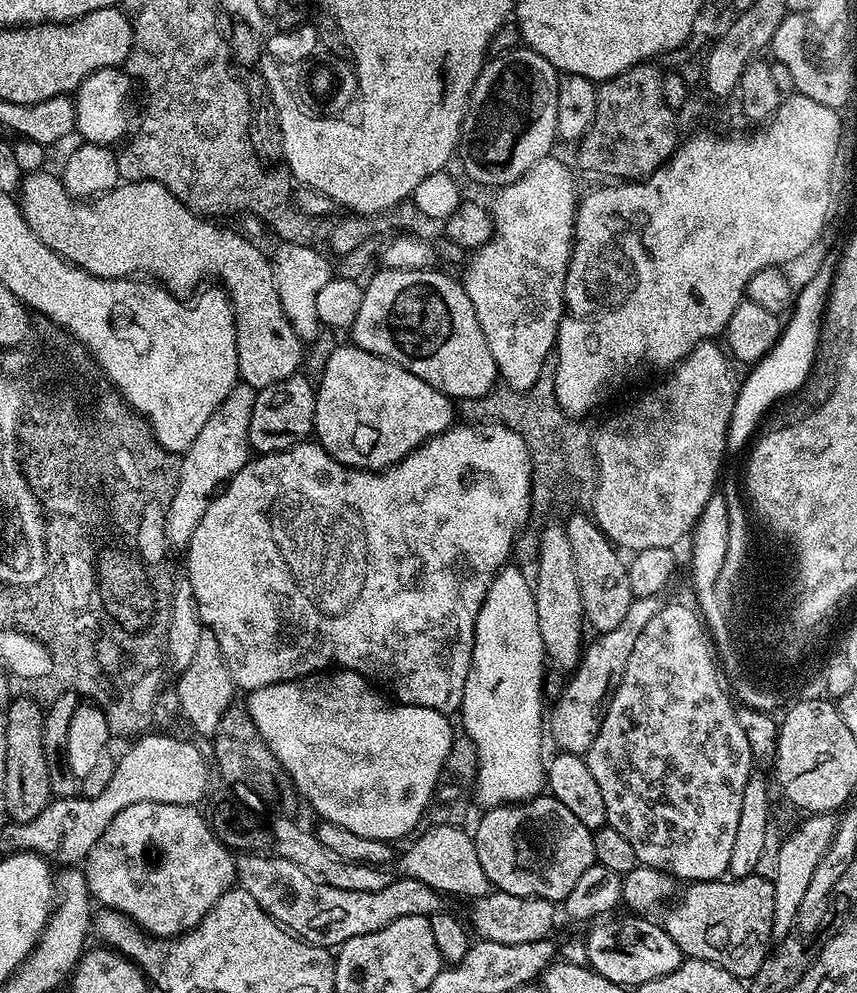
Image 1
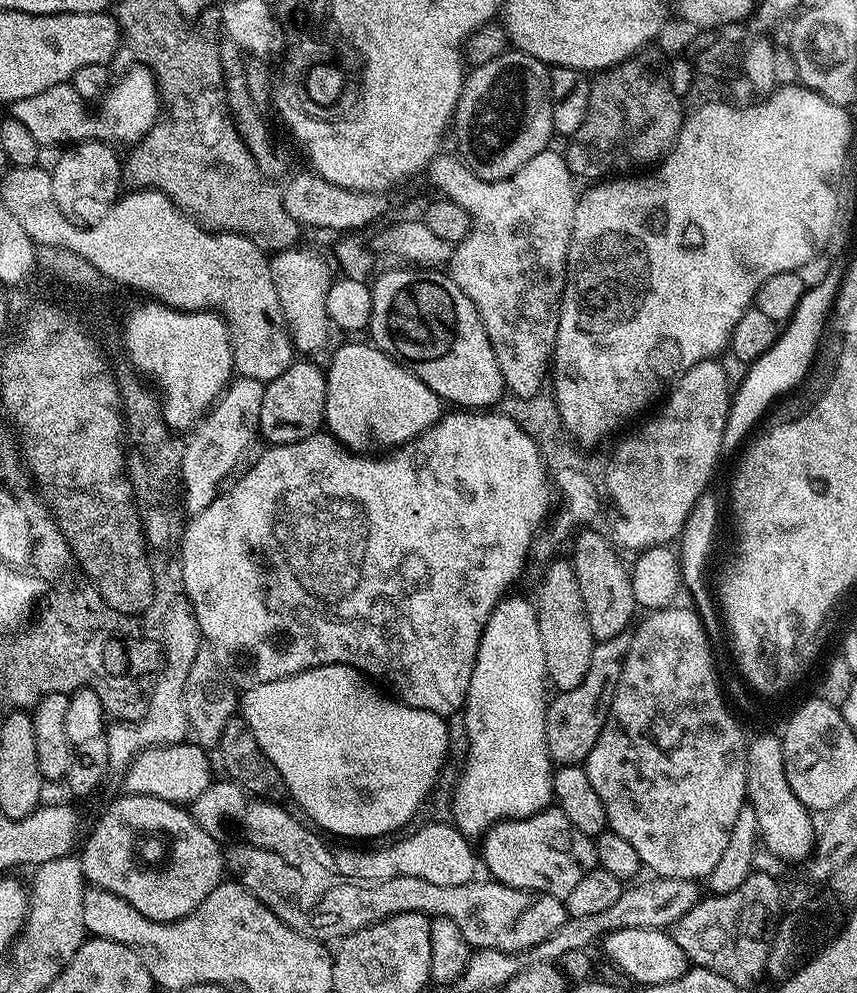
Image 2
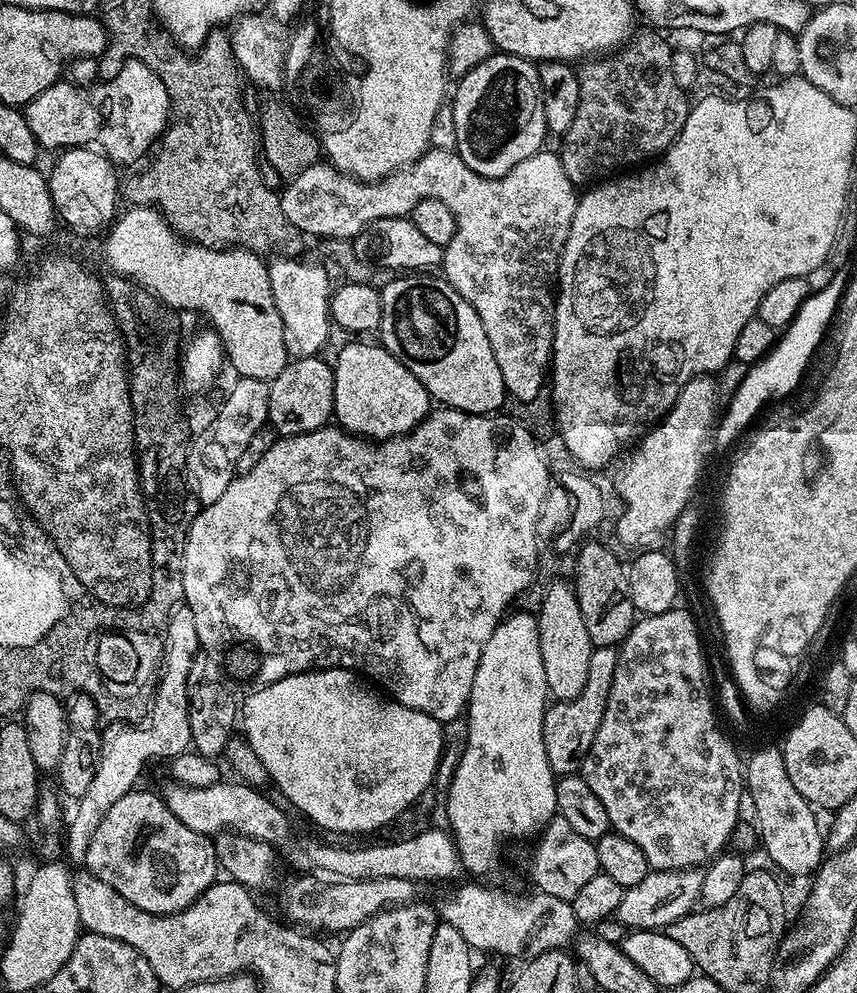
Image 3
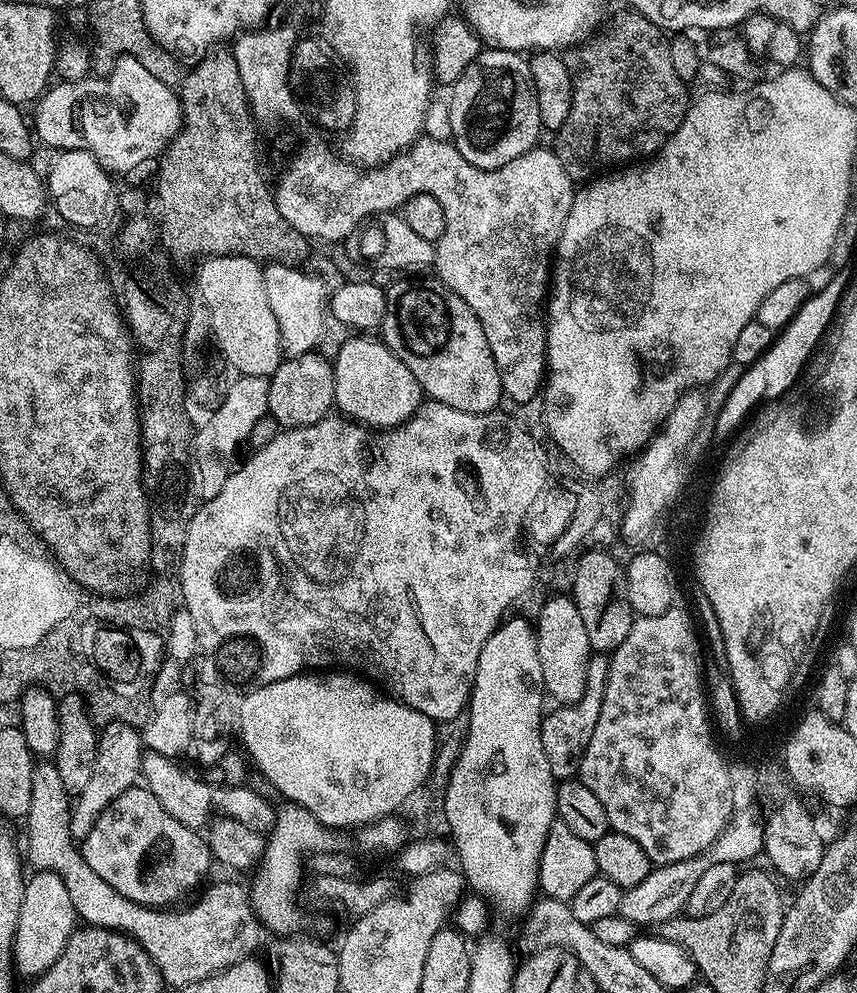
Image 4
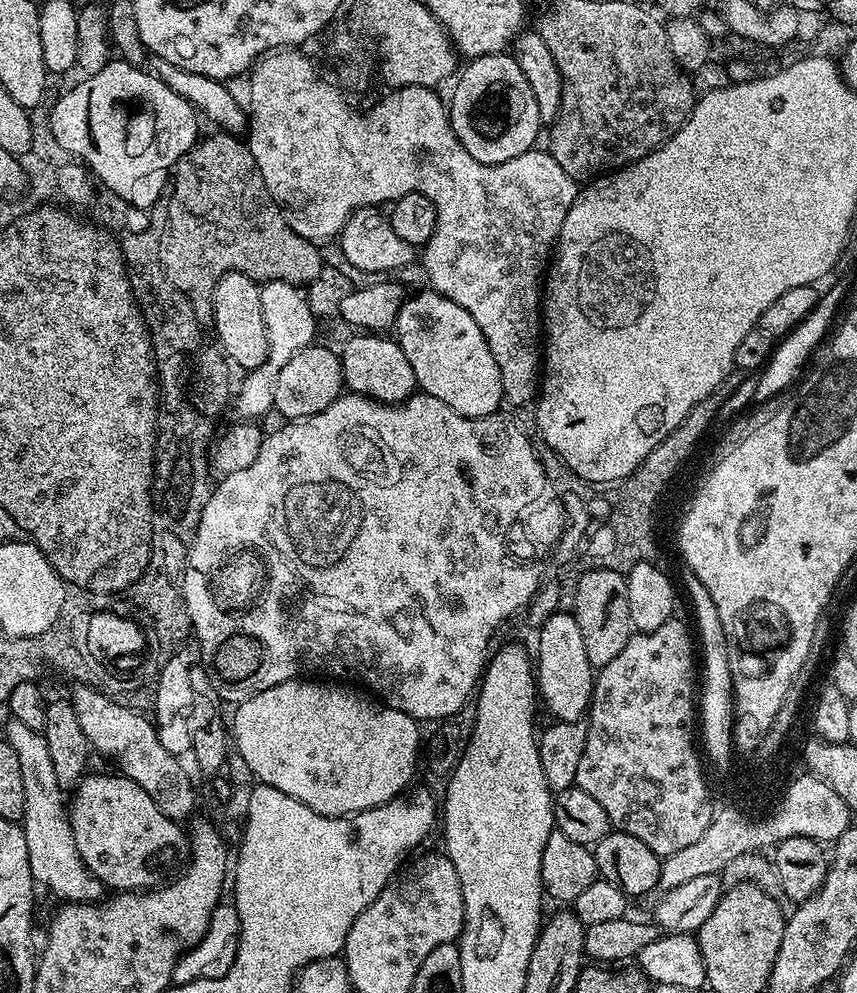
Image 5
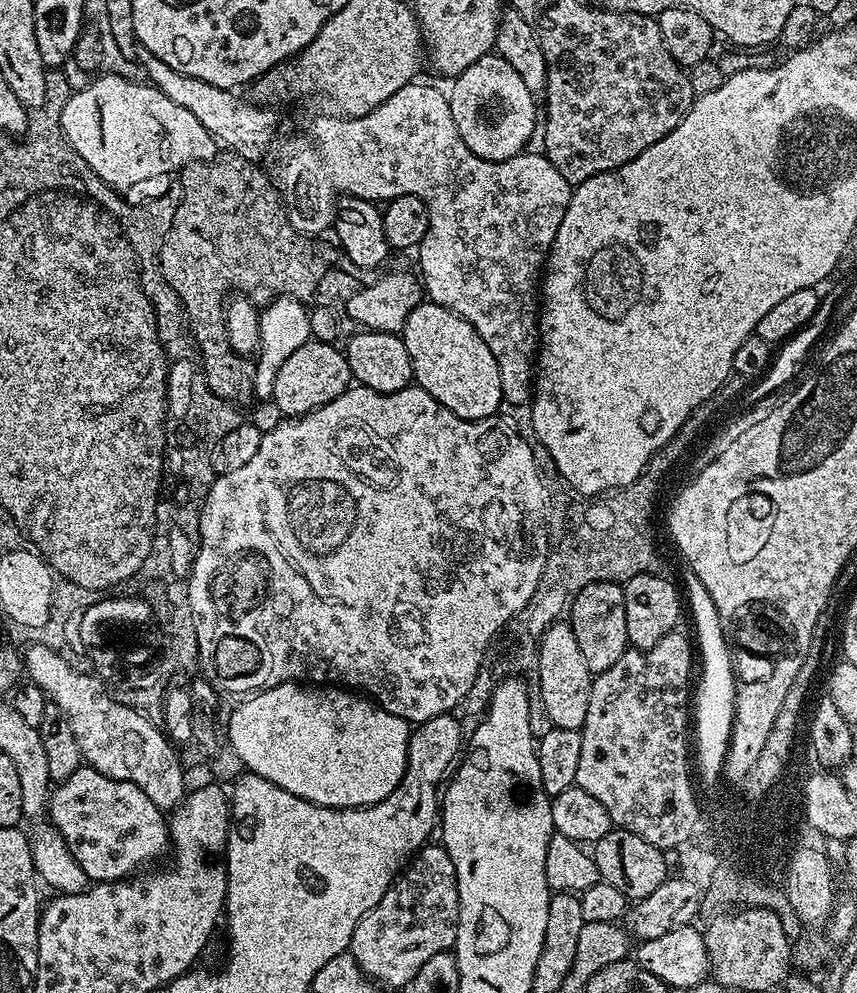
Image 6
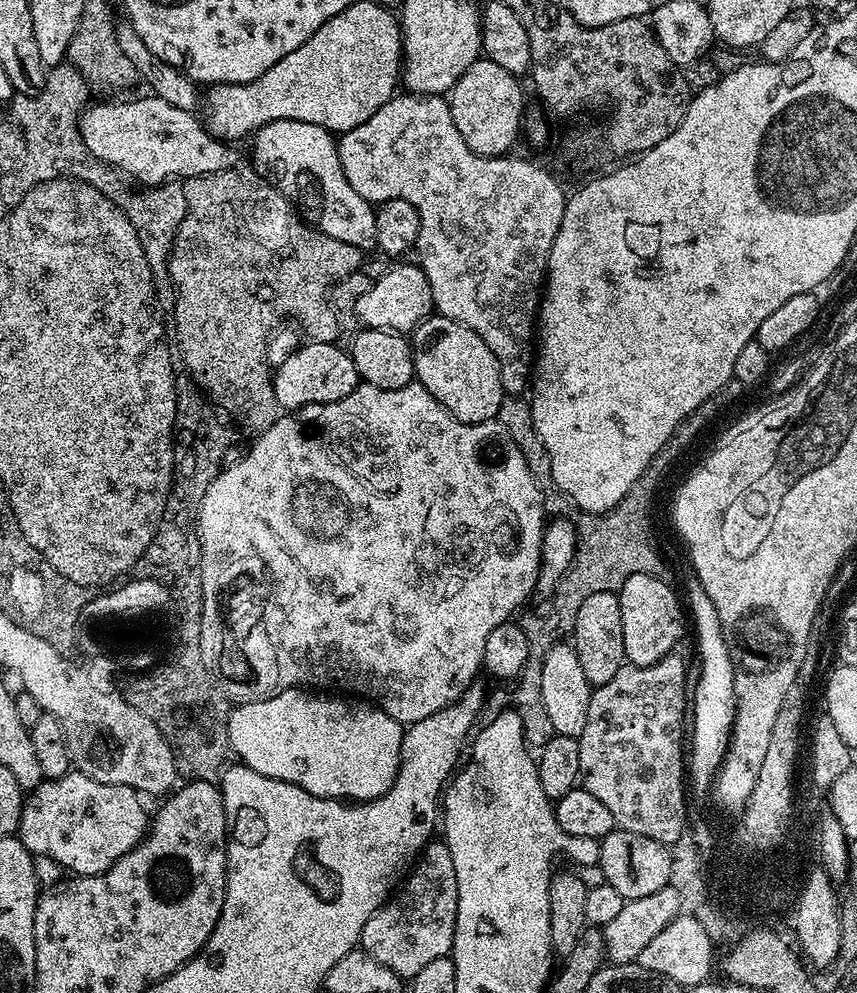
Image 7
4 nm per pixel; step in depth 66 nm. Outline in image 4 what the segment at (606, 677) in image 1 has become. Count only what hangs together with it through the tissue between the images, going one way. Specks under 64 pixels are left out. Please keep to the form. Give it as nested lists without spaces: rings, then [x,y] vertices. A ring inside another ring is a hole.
[[[604,654],[593,655],[588,662],[586,690],[577,704],[553,707],[553,712],[540,721],[542,734],[542,751],[546,753],[546,762],[550,765],[550,774],[557,780],[571,780],[580,771],[582,754],[586,754],[586,746],[590,746],[590,738],[594,734],[594,725],[598,722],[598,710],[602,708],[602,694],[606,684],[609,657]]]

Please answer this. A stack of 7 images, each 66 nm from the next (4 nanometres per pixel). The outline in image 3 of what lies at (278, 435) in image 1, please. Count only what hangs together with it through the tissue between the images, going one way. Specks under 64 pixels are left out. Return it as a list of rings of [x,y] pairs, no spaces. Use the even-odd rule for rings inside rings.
[[[301,356],[289,359],[287,366],[268,385],[270,410],[268,424],[281,437],[297,436],[325,427],[333,419],[333,365],[320,356]]]

